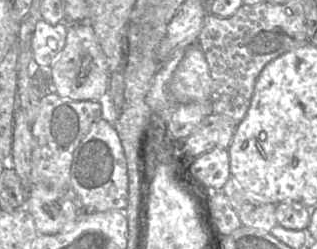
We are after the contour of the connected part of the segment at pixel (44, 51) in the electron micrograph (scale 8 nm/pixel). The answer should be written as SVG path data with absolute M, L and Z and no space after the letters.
M40 19L35 26L31 40L34 60L42 69L49 69L63 50L67 37L67 28L63 23L51 25Z

